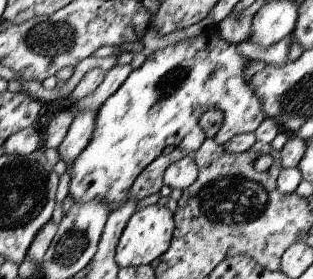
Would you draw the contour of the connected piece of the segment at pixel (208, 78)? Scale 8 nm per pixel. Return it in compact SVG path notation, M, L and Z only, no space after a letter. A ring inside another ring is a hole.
M215 30L203 32L197 37L169 45L149 54L145 63L135 69L114 95L111 95L97 112L95 131L89 145L73 161L71 165L71 183L69 195L77 203L87 203L91 199L105 201L109 212L119 209L127 203L127 193L133 181L139 177L167 147L192 154L205 142L206 136L199 126L201 115L210 109L223 112L221 130L215 135L214 141L223 145L237 135L255 132L266 119L263 105L255 95L255 89L245 81L245 65L251 61L237 51L237 45L224 40Z

